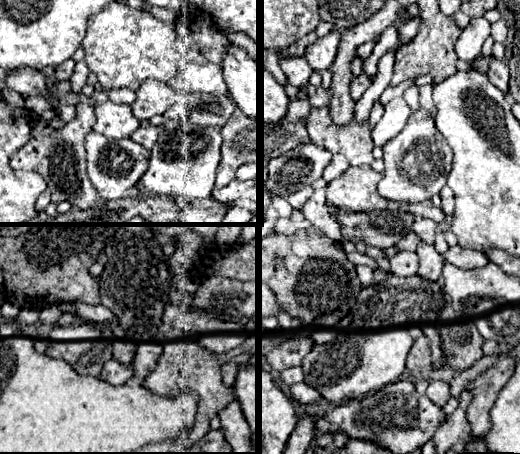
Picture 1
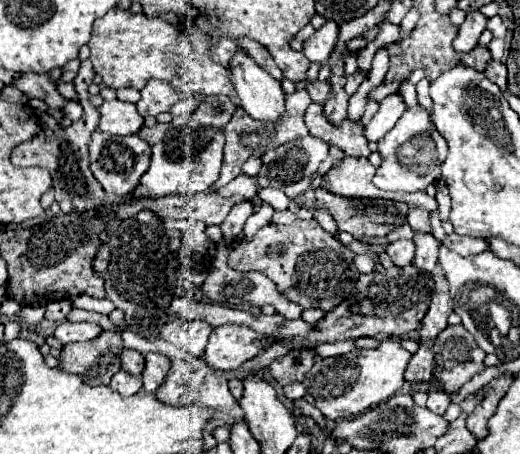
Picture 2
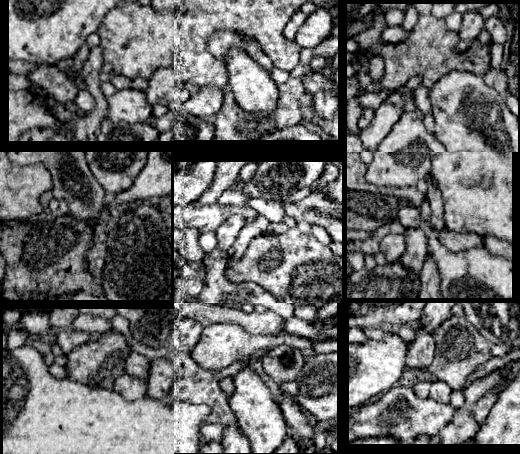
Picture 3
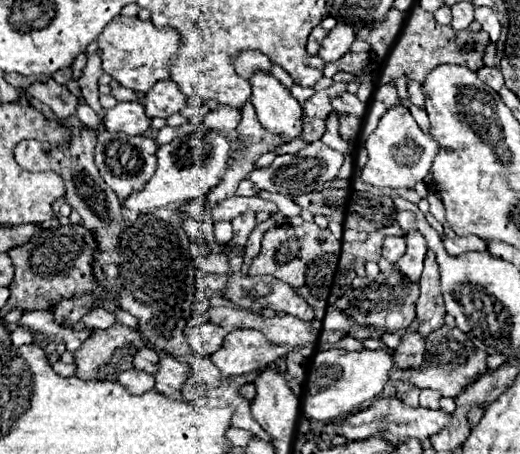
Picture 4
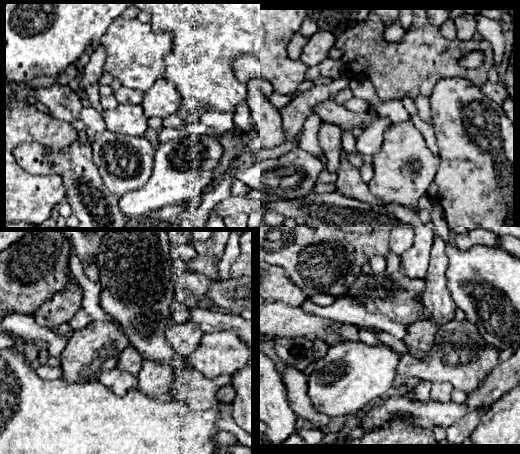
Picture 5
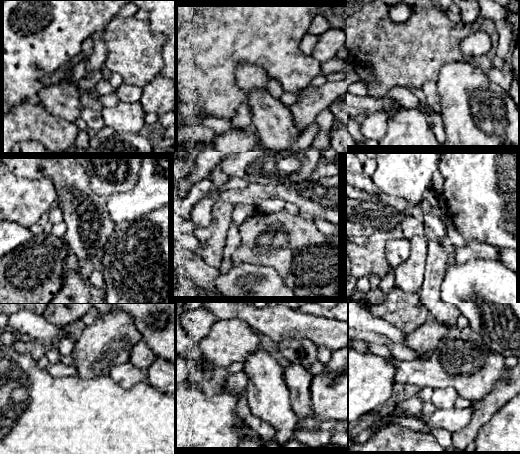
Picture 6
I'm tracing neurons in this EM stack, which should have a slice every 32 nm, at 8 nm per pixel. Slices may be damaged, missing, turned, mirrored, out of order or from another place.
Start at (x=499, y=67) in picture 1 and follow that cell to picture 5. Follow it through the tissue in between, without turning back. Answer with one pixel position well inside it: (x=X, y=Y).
(x=496, y=91)

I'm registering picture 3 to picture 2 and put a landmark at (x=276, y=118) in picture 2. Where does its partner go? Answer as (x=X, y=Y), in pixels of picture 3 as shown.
(x=267, y=106)

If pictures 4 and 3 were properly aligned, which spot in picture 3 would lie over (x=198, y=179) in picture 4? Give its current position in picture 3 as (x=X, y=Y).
(x=184, y=186)

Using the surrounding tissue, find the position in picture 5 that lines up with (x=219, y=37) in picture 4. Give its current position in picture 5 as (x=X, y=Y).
(x=213, y=37)

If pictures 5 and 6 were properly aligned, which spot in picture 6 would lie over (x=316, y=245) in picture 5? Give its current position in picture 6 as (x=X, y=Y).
(x=307, y=248)

